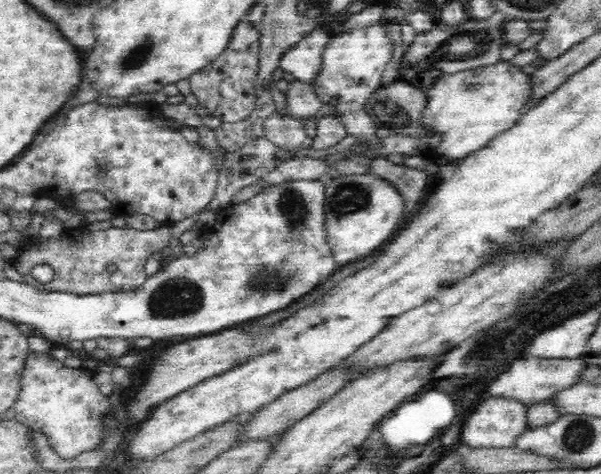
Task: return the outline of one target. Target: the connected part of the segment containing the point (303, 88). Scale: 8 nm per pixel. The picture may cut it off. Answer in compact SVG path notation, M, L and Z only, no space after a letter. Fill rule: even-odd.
M295 80L286 92L287 109L297 117L310 118L317 115L322 99L313 84Z

